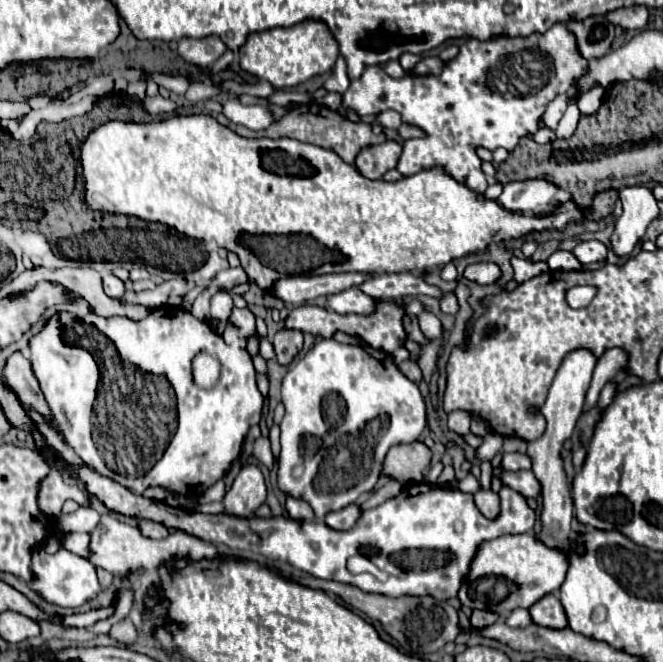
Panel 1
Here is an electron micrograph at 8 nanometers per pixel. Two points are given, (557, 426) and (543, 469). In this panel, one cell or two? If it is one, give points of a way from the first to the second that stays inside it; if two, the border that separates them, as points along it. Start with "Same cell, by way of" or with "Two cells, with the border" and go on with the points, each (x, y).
Same cell, by way of (555, 436), (544, 443)

